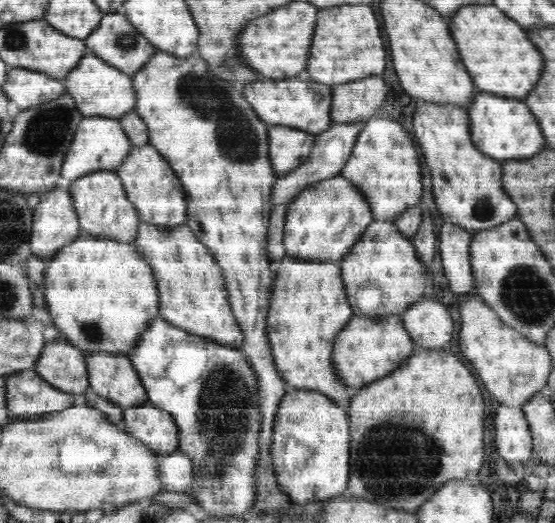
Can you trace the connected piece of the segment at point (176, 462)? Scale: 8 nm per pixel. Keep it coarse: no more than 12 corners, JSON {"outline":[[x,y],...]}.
{"outline":[[175,450],[159,463],[163,491],[185,492],[195,481],[191,460]]}

